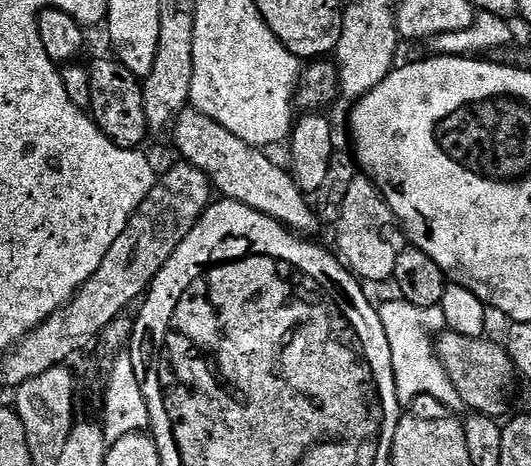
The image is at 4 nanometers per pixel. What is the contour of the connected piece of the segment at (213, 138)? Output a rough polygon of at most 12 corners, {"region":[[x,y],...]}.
{"region":[[198,110],[172,131],[223,199],[310,236],[320,219],[284,165]]}

